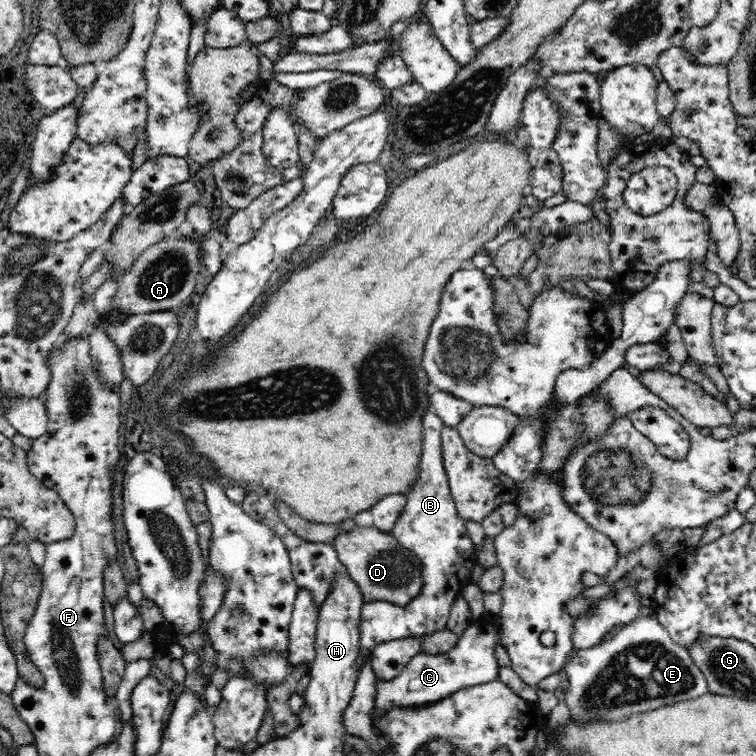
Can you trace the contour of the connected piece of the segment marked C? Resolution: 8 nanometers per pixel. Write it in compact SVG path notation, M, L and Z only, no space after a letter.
M485 614L480 619L472 620L466 626L454 648L448 652L415 654L396 678L378 679L376 682L376 698L374 698L374 708L371 714L372 723L382 723L386 718L386 710L394 706L429 705L438 699L454 694L457 690L495 681L498 678L500 664L494 655L494 646L500 643L500 638L500 618Z

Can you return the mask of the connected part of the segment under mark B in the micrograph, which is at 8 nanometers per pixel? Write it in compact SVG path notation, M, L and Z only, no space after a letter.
M430 410L422 416L424 452L420 476L412 486L412 492L408 492L407 503L390 531L397 544L415 554L421 564L421 591L402 606L386 601L362 603L360 652L357 658L360 668L378 644L402 638L419 638L446 629L454 598L460 595L460 590L469 579L470 570L478 564L476 552L472 550L473 542L467 534L466 521L458 514L450 494L442 456L441 432L444 425L442 419Z

